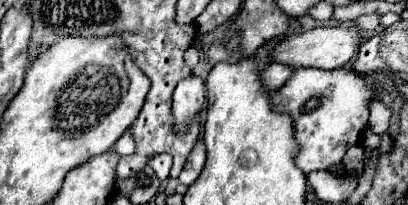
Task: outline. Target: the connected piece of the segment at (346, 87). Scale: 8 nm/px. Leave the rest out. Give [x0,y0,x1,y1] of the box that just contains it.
[274,68,378,172]

